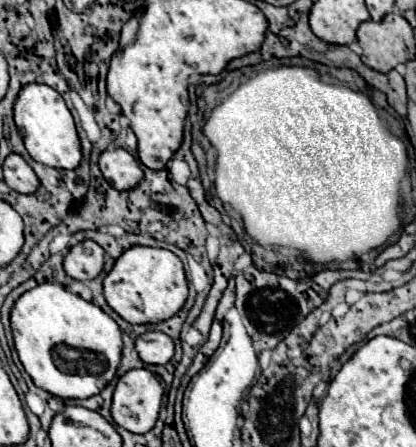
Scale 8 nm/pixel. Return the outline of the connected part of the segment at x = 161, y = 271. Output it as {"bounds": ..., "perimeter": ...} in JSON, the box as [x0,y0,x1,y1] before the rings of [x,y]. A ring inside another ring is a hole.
{"bounds":[103,245,187,323],"perimeter":[[[133,245],[117,259],[103,279],[103,293],[109,307],[129,323],[159,323],[175,315],[187,299],[187,279],[181,259],[169,249]]]}

